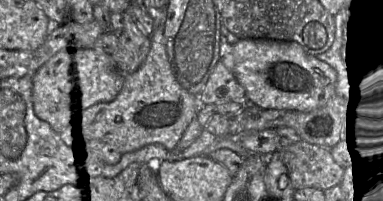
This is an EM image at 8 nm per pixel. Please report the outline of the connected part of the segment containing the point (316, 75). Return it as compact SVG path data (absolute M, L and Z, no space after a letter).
M239 39L235 44L226 47L222 53L222 60L245 89L247 100L263 110L279 109L309 112L325 105L335 95L336 72L334 69L315 56L307 54L294 41Z

